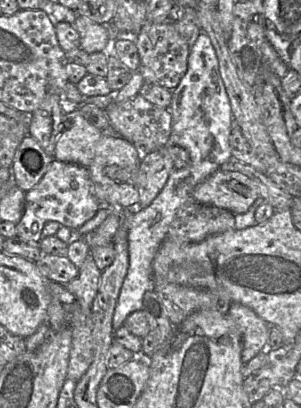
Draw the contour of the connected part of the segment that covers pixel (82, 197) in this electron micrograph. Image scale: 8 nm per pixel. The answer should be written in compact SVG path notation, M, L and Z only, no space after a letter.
M54 159L40 182L26 192L23 215L16 224L17 236L25 241L40 242L43 227L49 221L77 230L91 220L100 208L88 168Z

